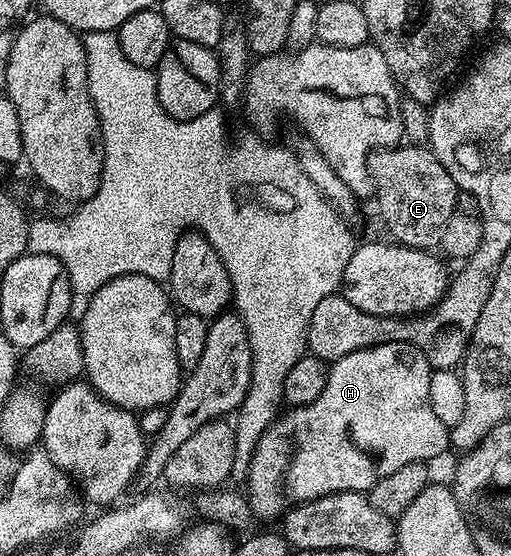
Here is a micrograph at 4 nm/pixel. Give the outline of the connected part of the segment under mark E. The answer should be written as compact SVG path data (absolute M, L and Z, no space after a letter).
M411 143L401 144L390 149L376 149L368 157L368 170L372 176L374 202L384 225L388 228L387 236L393 242L409 245L412 249L435 250L442 239L442 227L456 211L457 187L454 179L442 167L439 159L432 154L431 148Z

